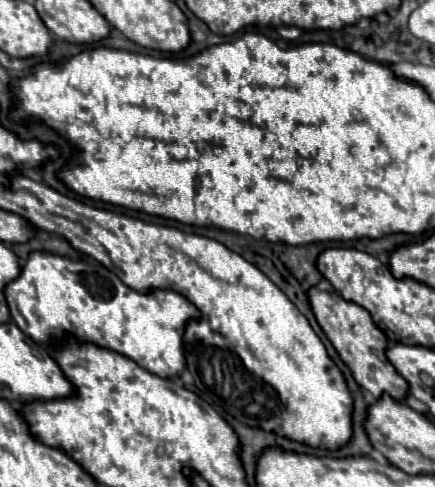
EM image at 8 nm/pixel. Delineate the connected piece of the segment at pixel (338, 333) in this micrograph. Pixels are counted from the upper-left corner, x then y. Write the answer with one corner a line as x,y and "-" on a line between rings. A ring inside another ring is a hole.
311,288
309,300
311,300
311,308
313,308
313,314
315,314
319,326
323,328
327,338
333,342
341,360
349,366
349,370
351,370
353,378
359,382
359,386
369,390
375,398
389,394
393,400
405,402
405,398
409,394
409,384
387,360
385,350
389,346
389,340
387,340
385,332
375,326
369,312
353,302
343,300
337,292
323,292
319,288

